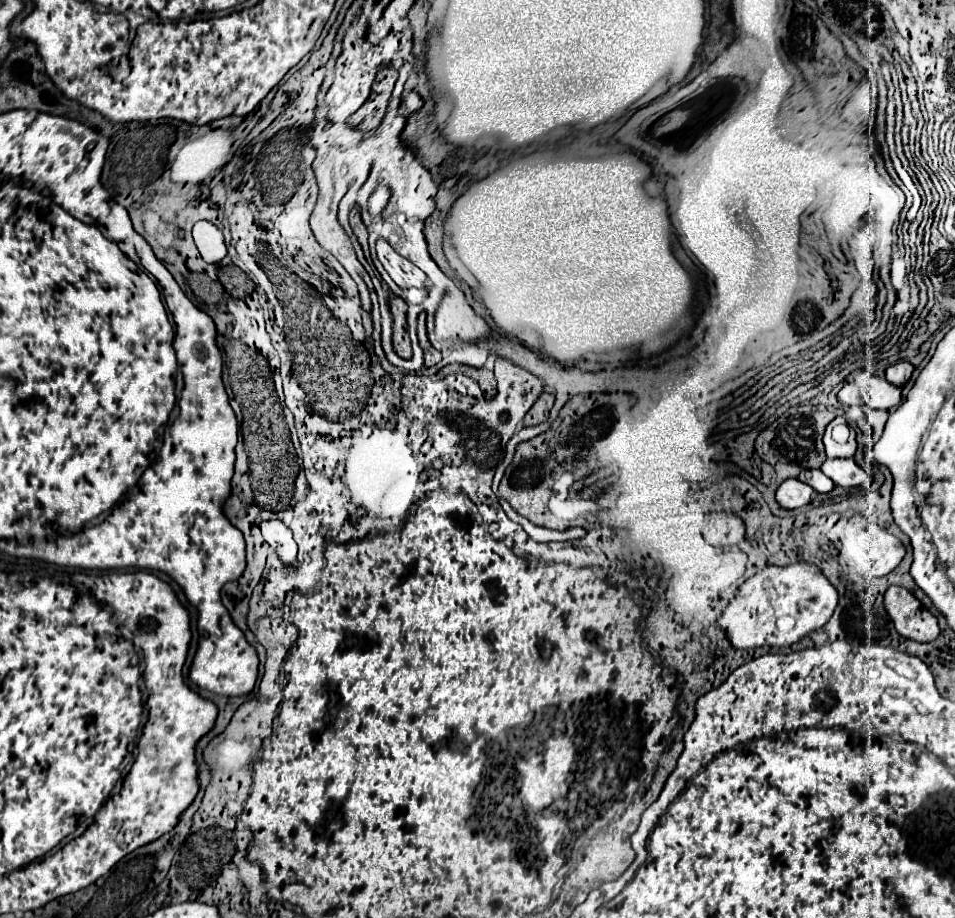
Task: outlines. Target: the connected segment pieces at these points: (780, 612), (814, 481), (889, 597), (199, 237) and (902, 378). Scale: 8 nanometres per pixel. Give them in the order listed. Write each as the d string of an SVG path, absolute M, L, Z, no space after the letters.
M795 561L783 567L767 565L749 577L717 619L733 649L791 647L809 633L821 629L837 607L837 589L809 561Z
M803 469L799 473L799 481L811 485L817 493L829 493L835 487L833 481L829 481L829 477L825 477L819 469Z
M889 587L883 603L901 637L917 643L931 643L937 639L939 625L935 615L905 587Z
M199 221L193 225L193 239L205 263L219 263L227 255L221 231L209 221Z
M899 361L899 363L891 365L891 367L887 367L885 373L887 373L887 381L889 383L901 387L901 385L905 385L909 381L909 377L913 373L913 365L911 363L905 363L905 361Z

